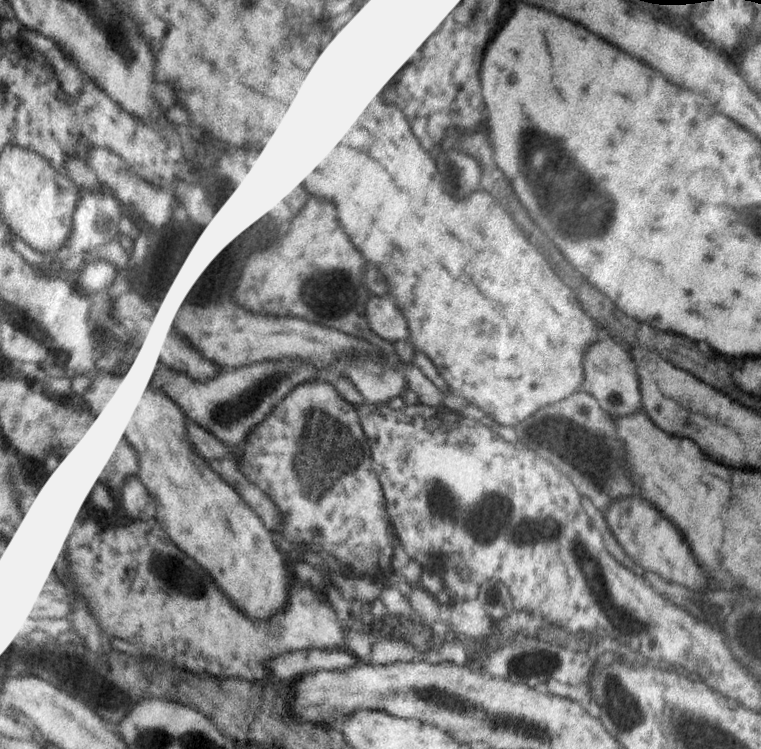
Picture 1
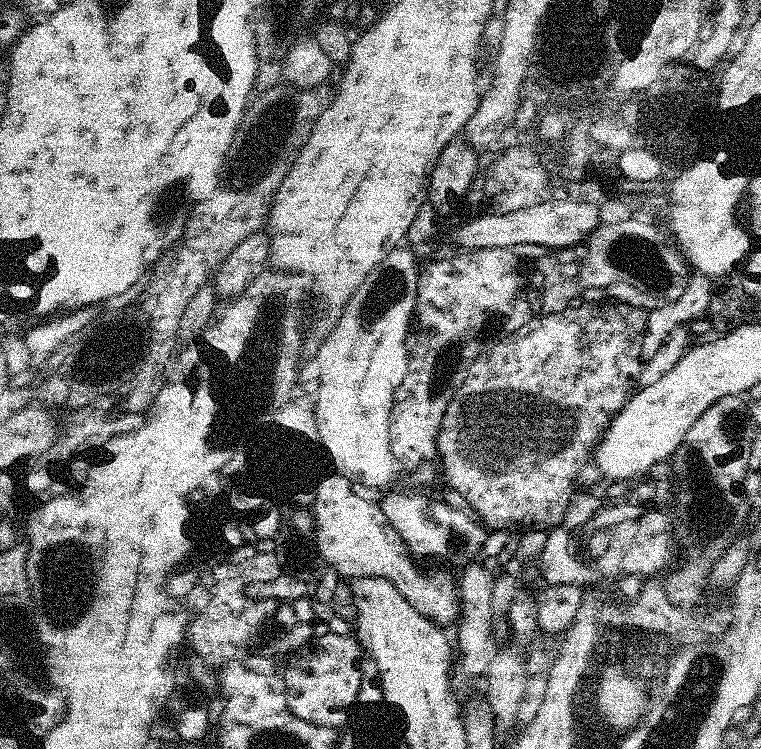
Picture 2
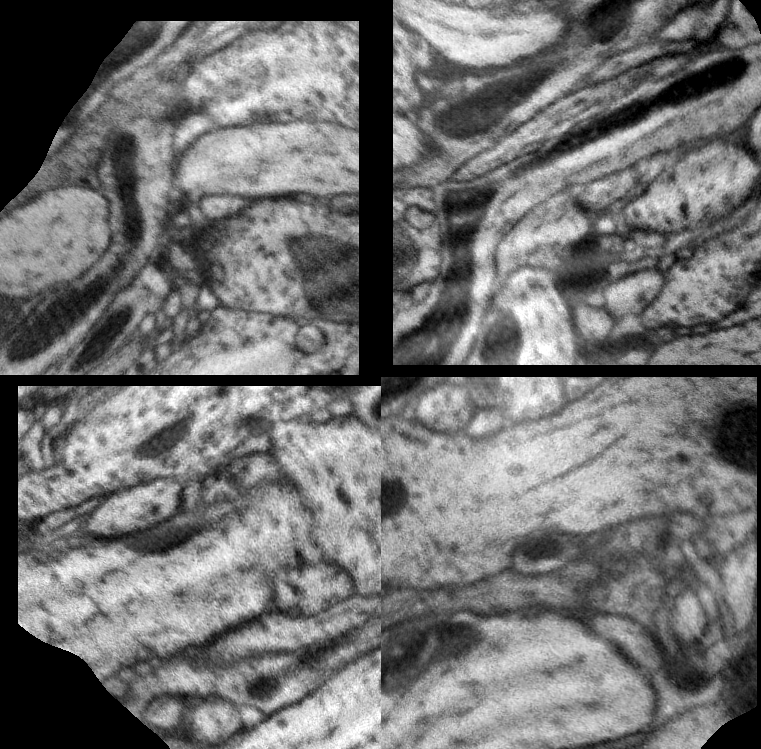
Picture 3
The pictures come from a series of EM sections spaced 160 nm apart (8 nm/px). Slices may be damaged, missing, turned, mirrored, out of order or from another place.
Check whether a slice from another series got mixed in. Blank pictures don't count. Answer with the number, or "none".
none

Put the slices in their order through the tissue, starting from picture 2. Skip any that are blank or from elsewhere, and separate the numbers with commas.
2, 3, 1

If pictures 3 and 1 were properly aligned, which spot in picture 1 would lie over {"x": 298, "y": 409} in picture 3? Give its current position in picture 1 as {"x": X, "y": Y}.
{"x": 487, "y": 438}

